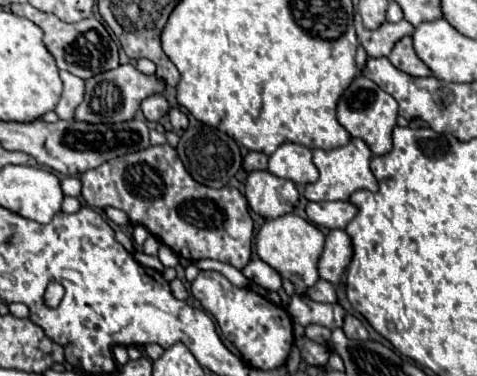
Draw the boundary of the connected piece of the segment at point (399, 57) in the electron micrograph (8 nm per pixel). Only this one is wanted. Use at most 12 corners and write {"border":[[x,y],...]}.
{"border":[[403,37],[389,61],[413,77],[431,69],[417,57],[411,37]]}

